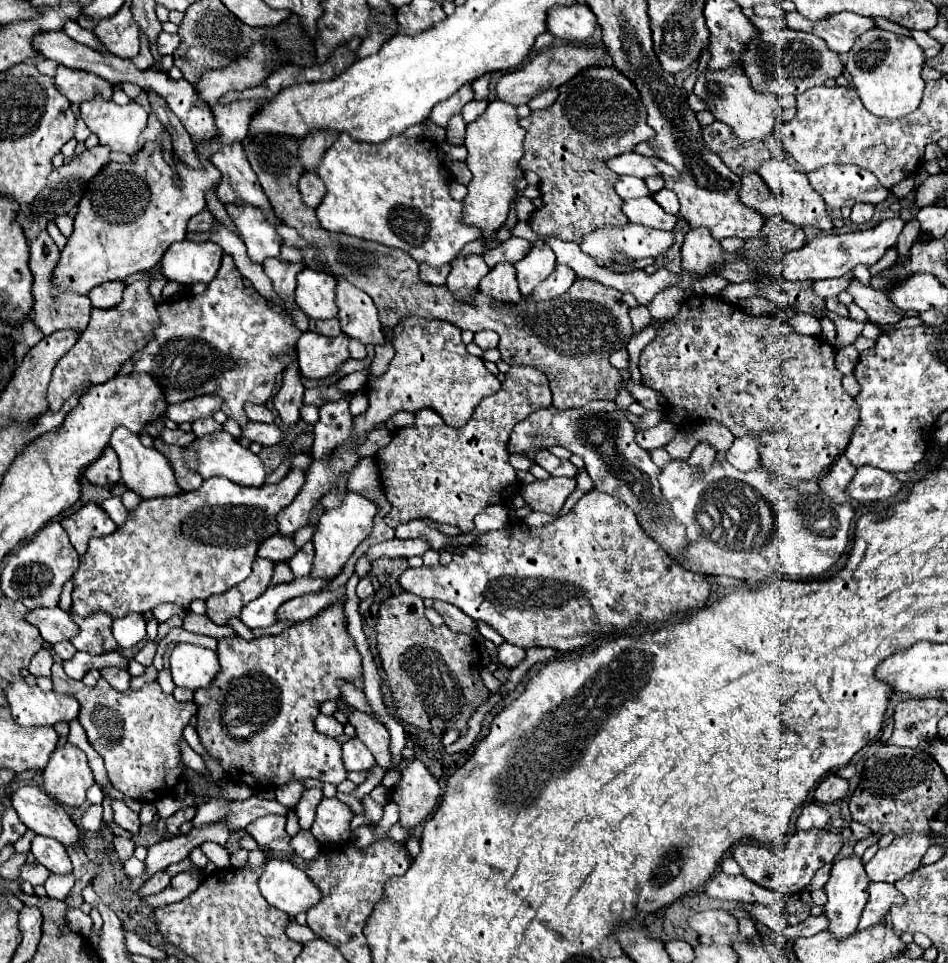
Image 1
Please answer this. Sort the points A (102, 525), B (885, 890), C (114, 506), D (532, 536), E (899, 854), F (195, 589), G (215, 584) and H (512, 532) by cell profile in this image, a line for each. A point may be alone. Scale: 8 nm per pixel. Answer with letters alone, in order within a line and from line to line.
A
B
C
D H
E
F G

